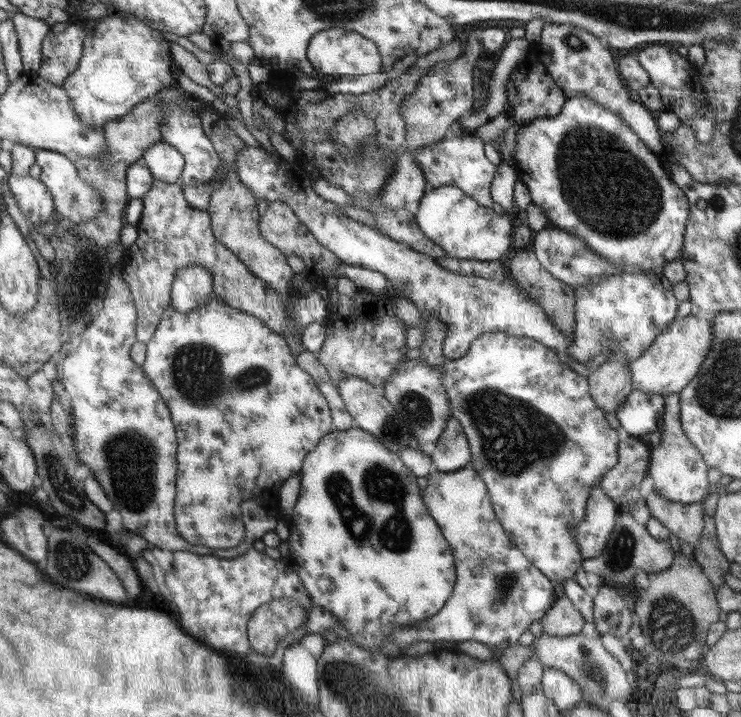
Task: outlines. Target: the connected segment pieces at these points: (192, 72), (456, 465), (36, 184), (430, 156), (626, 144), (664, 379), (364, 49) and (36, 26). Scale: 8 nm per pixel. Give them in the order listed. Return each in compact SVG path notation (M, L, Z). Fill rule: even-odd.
M170 44L170 54L174 56L174 62L182 69L184 75L188 76L190 80L193 80L200 86L206 86L220 99L223 98L222 85L216 86L209 77L207 65L198 61L198 58L187 52L182 46L178 44Z
M452 415L446 422L444 432L436 441L436 449L431 458L436 471L442 473L466 469L471 462L471 447L467 435L460 421Z
M11 173L6 177L6 182L17 205L33 225L48 222L54 214L55 200L52 200L53 194L44 182L29 174L14 176Z
M475 134L447 135L440 142L420 147L415 152L415 162L423 170L429 188L439 186L458 186L464 194L476 199L476 202L492 207L491 184L495 180L498 166L492 164L484 155L484 143Z
M584 95L574 98L567 98L563 110L552 118L540 118L530 123L520 124L520 129L516 135L515 166L524 184L528 187L531 202L541 206L549 216L549 222L553 227L579 236L585 243L596 250L602 258L606 258L610 264L624 268L628 272L654 272L661 273L661 269L669 261L677 257L682 258L683 234L690 214L688 199L684 191L667 175L667 167L662 156L654 154L643 142L628 123L620 118L619 114L608 110L607 107L597 103L594 99Z
M692 315L676 319L668 328L660 333L650 348L640 357L630 362L631 379L636 390L644 394L669 394L680 393L699 372L709 353L713 334L710 318L697 319Z
M340 27L316 33L308 46L307 58L319 72L319 76L347 78L361 74L374 74L383 68L383 56L380 55L380 48L376 43L356 31L344 30Z
M9 12L18 37L24 72L36 71L42 61L41 46L49 28L46 23L20 12Z

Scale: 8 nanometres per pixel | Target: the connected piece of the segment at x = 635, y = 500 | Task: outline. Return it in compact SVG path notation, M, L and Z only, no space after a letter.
M628 431L624 432L619 440L616 468L608 470L599 484L620 511L632 514L639 506L647 504L640 494L640 485L647 476L649 460L649 446Z

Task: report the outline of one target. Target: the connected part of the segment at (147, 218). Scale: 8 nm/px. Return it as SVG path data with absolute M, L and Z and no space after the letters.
M155 179L152 188L150 188L142 199L144 200L144 209L142 209L138 224L135 224L138 236L124 254L123 264L121 265L121 277L128 285L132 300L135 302L136 310L138 310L138 340L140 342L148 344L151 341L161 321L160 317L164 317L165 310L169 308L171 304L171 286L174 284L176 273L180 269L187 268L187 266L201 266L212 275L213 293L217 298L223 300L224 304L255 315L256 318L261 319L268 327L271 327L276 334L283 335L287 339L287 345L291 347L291 353L295 356L304 351L301 340L291 335L289 331L289 314L291 314L291 318L293 318L293 322L295 322L297 328L304 328L312 323L324 323L329 313L329 308L320 291L311 288L307 294L303 294L300 297L294 295L293 305L289 308L288 312L281 294L274 287L270 288L267 282L264 282L264 279L254 274L239 259L239 256L235 252L229 247L224 246L224 243L221 243L215 237L211 226L210 214L208 214L207 210L196 210L190 205L180 183L167 183Z

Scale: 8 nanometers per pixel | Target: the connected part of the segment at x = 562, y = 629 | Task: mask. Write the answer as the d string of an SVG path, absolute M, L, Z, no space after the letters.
M561 594L555 605L539 621L549 635L570 636L580 633L584 626L584 617L580 613L575 604Z

